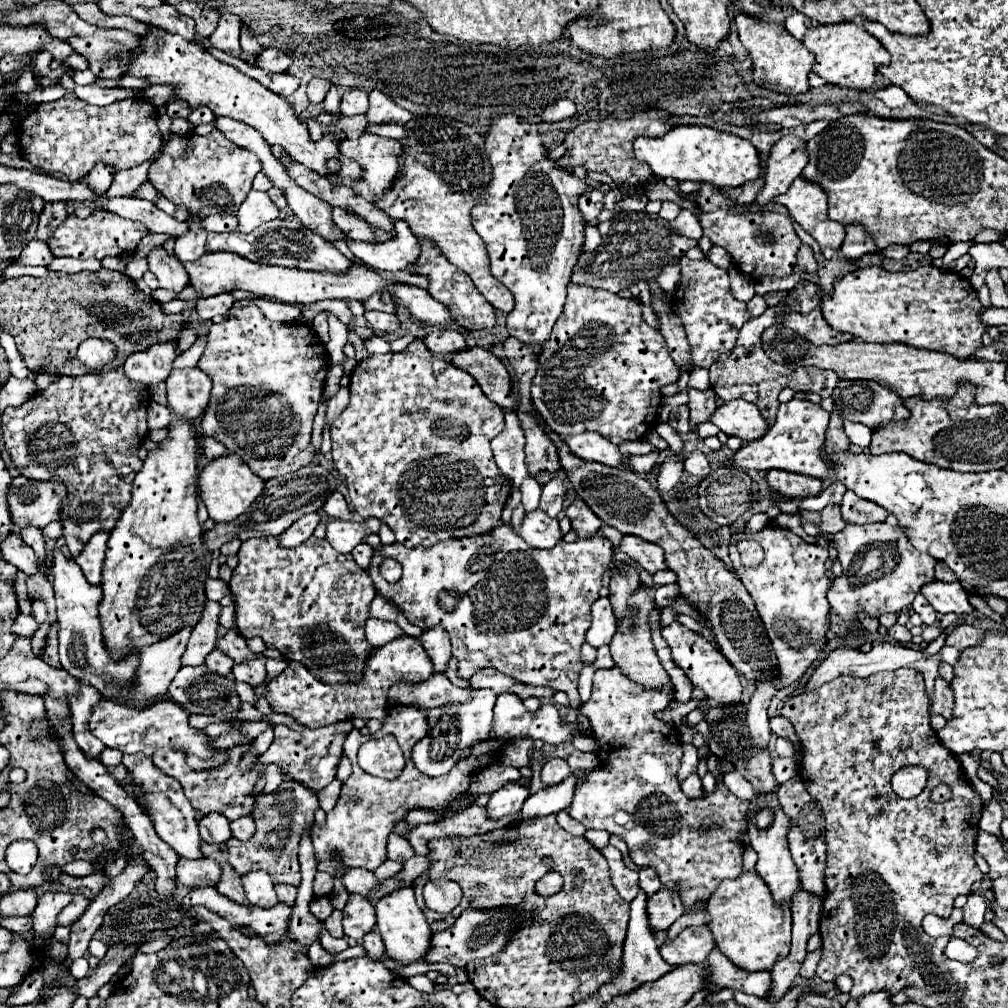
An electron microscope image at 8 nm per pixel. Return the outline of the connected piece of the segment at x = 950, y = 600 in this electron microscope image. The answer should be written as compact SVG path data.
M931 580L931 584L923 584L919 590L929 604L941 612L957 612L957 614L967 614L973 612L973 606L967 602L967 592L959 582L941 582L941 580Z

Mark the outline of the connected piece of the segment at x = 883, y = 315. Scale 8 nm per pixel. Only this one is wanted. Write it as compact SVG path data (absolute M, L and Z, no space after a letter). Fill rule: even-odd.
M865 266L865 268L857 268L855 272L849 272L847 276L843 278L837 278L835 280L835 290L833 294L825 294L821 296L821 310L823 310L823 316L827 320L827 324L839 332L847 332L851 334L855 340L863 340L863 342L903 342L903 344L909 344L909 346L915 346L915 348L925 348L925 350L941 350L941 352L947 352L955 358L971 358L973 352L977 352L983 344L981 344L981 338L985 334L985 324L979 320L979 308L983 308L977 300L977 292L971 288L969 280L955 274L955 272L941 272L939 268L935 266L921 266L917 270L911 270L911 272L887 272L879 266Z

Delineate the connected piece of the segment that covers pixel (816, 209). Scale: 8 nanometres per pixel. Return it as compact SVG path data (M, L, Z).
M797 178L789 192L777 196L773 202L783 204L789 216L819 242L825 258L831 258L841 248L845 226L827 218L827 194L817 184Z

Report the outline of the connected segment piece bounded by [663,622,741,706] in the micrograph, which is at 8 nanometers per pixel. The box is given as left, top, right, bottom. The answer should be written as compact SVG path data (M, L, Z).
M679 622L663 626L663 640L671 648L673 662L685 672L685 676L691 680L691 684L695 688L699 688L699 690L705 692L705 698L709 702L727 704L727 706L741 704L741 682L739 682L739 674L735 672L733 664L711 642L707 642L701 634L685 628Z

